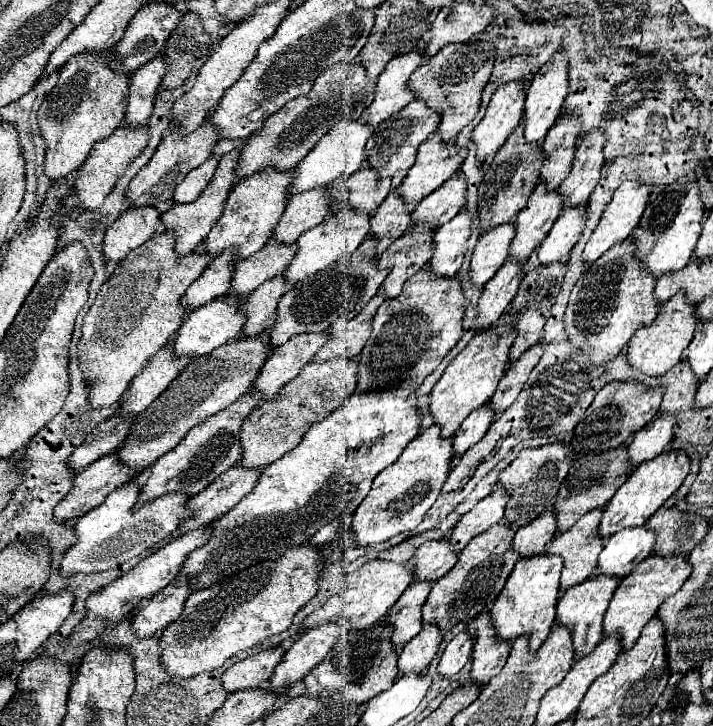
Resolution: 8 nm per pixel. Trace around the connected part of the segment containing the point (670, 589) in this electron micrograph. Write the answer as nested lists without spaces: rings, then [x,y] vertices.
[[[658,553],[646,557],[628,577],[622,579],[622,583],[614,591],[610,607],[604,615],[604,635],[608,637],[620,631],[622,647],[632,647],[640,637],[644,625],[656,615],[656,609],[664,603],[664,599],[674,595],[684,585],[686,577],[690,577],[690,569],[692,565],[688,565],[686,557],[662,557]]]

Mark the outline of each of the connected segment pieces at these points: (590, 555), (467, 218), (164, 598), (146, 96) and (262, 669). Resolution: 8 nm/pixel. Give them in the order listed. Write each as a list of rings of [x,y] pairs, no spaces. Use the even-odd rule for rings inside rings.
[[[594,509],[586,513],[574,527],[554,537],[546,549],[548,555],[560,555],[564,559],[560,577],[562,589],[570,589],[594,573],[600,549],[604,549],[604,539],[598,535],[602,511],[604,509]]]
[[[462,209],[454,219],[444,223],[434,235],[434,253],[428,267],[444,277],[454,277],[468,251],[472,233],[472,215]]]
[[[176,577],[172,585],[164,587],[152,601],[146,601],[134,617],[134,629],[138,637],[152,637],[160,633],[166,625],[176,621],[184,611],[184,603],[192,593],[190,585],[186,583],[188,577]]]
[[[162,53],[132,73],[130,97],[128,97],[126,119],[124,119],[126,125],[138,127],[148,123],[164,73],[166,73],[166,63]]]
[[[278,645],[278,647],[264,649],[252,657],[246,657],[246,659],[234,663],[230,669],[226,669],[226,673],[222,677],[224,689],[228,693],[234,693],[240,689],[264,685],[272,677],[274,669],[282,661],[284,653],[286,653],[286,649],[282,645]]]

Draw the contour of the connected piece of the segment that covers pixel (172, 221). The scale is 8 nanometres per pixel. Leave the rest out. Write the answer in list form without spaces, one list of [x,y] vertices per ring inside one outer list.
[[[246,139],[244,141],[238,141],[238,145],[234,147],[234,151],[222,155],[212,181],[208,183],[208,187],[200,193],[200,197],[196,201],[192,201],[192,203],[174,203],[166,213],[162,213],[164,227],[170,229],[170,231],[174,231],[174,235],[176,235],[176,253],[178,255],[192,253],[208,237],[212,225],[220,219],[222,209],[224,209],[224,201],[228,199],[230,189],[240,179],[240,177],[236,177],[236,159],[240,159],[240,153],[242,153],[242,147],[244,145],[246,145]]]

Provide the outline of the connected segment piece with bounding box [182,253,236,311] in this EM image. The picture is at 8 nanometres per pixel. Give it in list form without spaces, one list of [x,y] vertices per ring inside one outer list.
[[[220,253],[220,257],[216,257],[216,261],[212,261],[204,269],[204,273],[188,287],[188,293],[182,299],[182,303],[188,307],[188,311],[202,307],[202,305],[210,303],[212,299],[228,293],[228,285],[232,281],[232,269],[236,265],[232,265],[230,257],[226,257],[226,255],[228,253]]]

